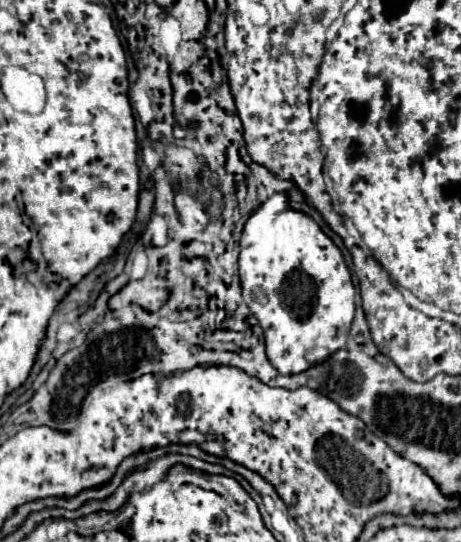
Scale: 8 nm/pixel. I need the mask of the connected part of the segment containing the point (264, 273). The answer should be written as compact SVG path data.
M275 193L269 197L245 223L241 235L239 277L243 299L265 331L267 359L281 375L303 373L345 345L355 315L355 287L351 283L351 273L339 247L311 217L289 209L285 193Z

